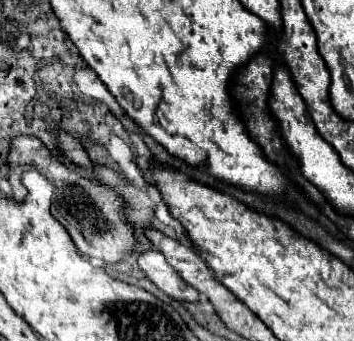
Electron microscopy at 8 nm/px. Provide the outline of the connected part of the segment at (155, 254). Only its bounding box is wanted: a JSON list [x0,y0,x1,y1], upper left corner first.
[137,249,199,301]

